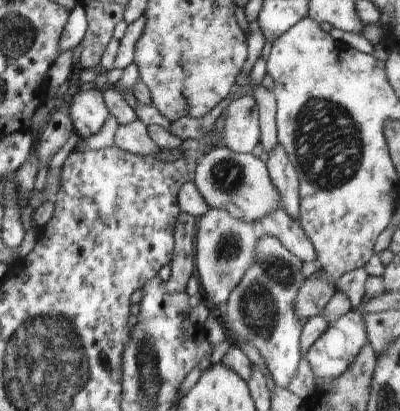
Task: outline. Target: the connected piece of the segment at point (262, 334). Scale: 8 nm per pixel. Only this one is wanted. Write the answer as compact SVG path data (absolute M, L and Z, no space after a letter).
M261 233L254 251L254 258L248 266L241 282L238 283L230 292L228 300L224 306L226 331L231 337L252 343L265 360L275 382L275 386L287 389L288 383L292 380L300 359L300 335L303 329L303 322L295 311L295 298L306 278L302 273L302 261L294 256L278 238Z

